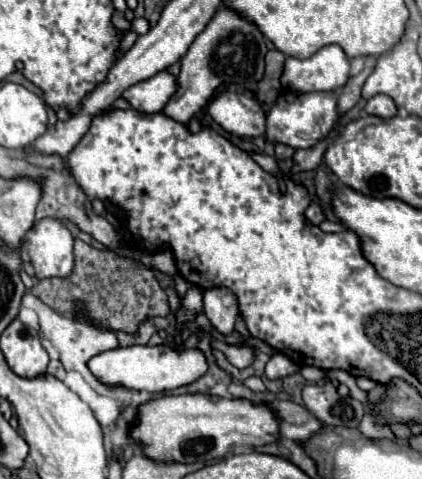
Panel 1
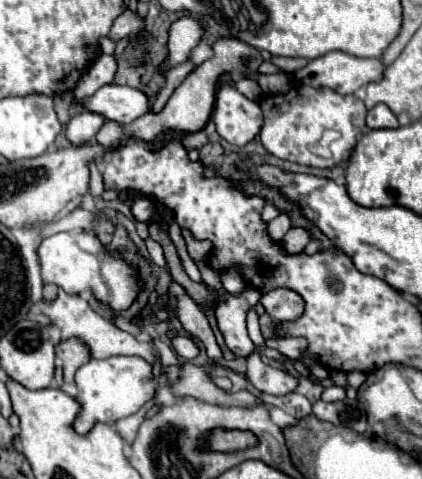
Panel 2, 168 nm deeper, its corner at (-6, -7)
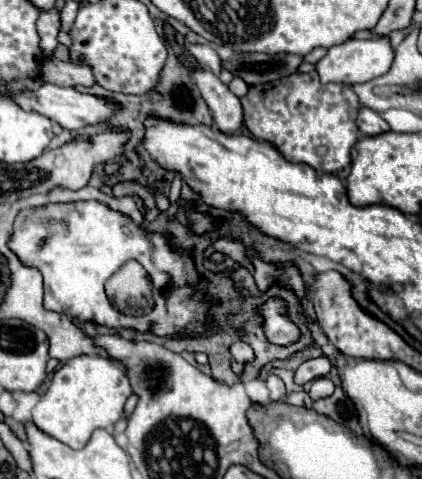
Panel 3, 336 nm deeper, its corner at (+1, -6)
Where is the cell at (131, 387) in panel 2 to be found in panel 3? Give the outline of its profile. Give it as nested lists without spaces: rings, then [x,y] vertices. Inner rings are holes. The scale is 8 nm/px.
[[[76,356],[54,372],[48,392],[32,410],[32,420],[52,438],[70,448],[82,448],[96,428],[108,428],[122,418],[130,394],[132,388],[122,366],[102,356]]]

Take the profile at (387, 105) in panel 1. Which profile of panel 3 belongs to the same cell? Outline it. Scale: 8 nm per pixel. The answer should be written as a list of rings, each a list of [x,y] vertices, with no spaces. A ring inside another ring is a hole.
[[[360,108],[356,124],[358,124],[358,128],[364,136],[376,136],[376,134],[382,134],[382,132],[390,130],[388,122],[378,112],[374,112],[370,108]]]

